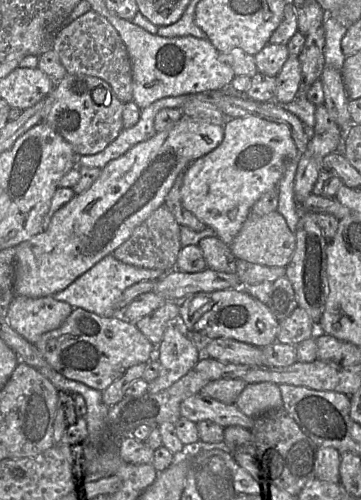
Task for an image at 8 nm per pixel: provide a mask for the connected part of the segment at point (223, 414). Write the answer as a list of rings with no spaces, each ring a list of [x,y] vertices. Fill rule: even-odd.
[[[199,394],[190,396],[181,403],[180,414],[181,418],[195,423],[211,421],[223,428],[239,426],[250,431],[256,421],[242,413],[235,404],[225,404]]]

